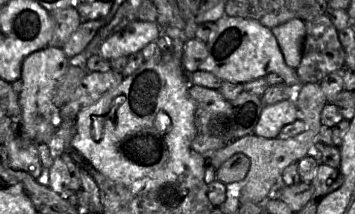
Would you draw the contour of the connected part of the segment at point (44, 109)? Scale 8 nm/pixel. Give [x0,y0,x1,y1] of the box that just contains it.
[17,46,70,145]

